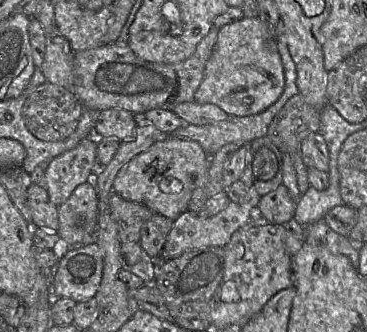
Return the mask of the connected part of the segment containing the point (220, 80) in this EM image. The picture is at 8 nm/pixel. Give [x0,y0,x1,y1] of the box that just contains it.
[194,16,284,116]

